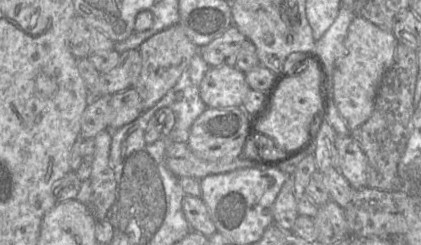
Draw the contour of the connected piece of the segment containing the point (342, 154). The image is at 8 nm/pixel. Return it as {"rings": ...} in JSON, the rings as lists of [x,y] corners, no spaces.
{"rings":[[[351,135],[338,136],[336,148],[342,174],[354,190],[367,186],[367,156]]]}

